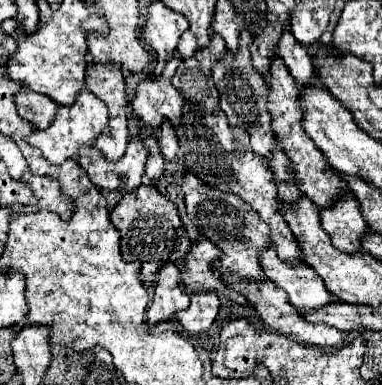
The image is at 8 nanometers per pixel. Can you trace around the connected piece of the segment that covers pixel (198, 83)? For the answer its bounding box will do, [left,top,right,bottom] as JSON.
[173,34,225,114]

